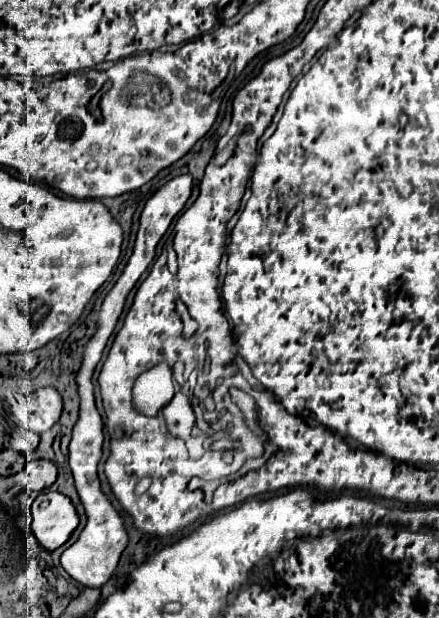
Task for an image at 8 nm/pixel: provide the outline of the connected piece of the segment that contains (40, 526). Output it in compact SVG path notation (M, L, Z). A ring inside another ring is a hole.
M47 491L39 495L33 501L31 515L33 533L41 547L45 547L47 551L55 551L57 547L61 547L69 539L73 529L79 525L79 517L73 503L61 493ZM41 501L49 501L49 505L45 509L39 509Z

